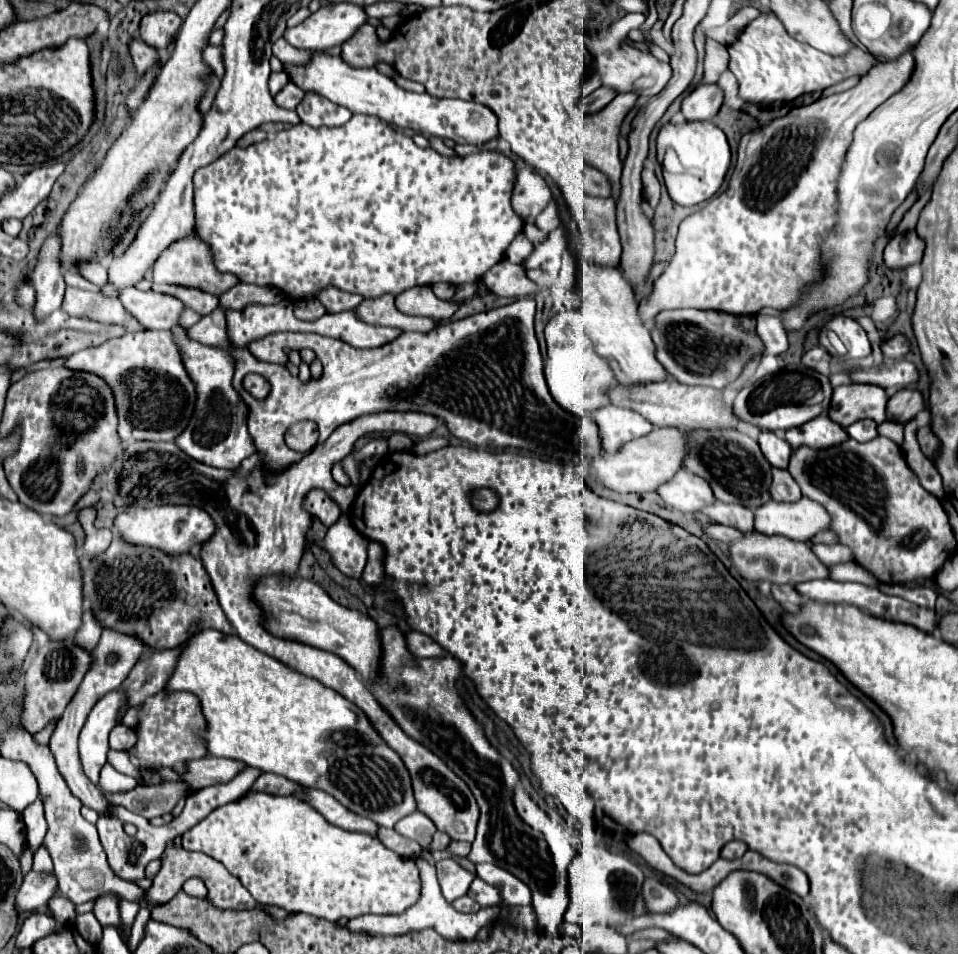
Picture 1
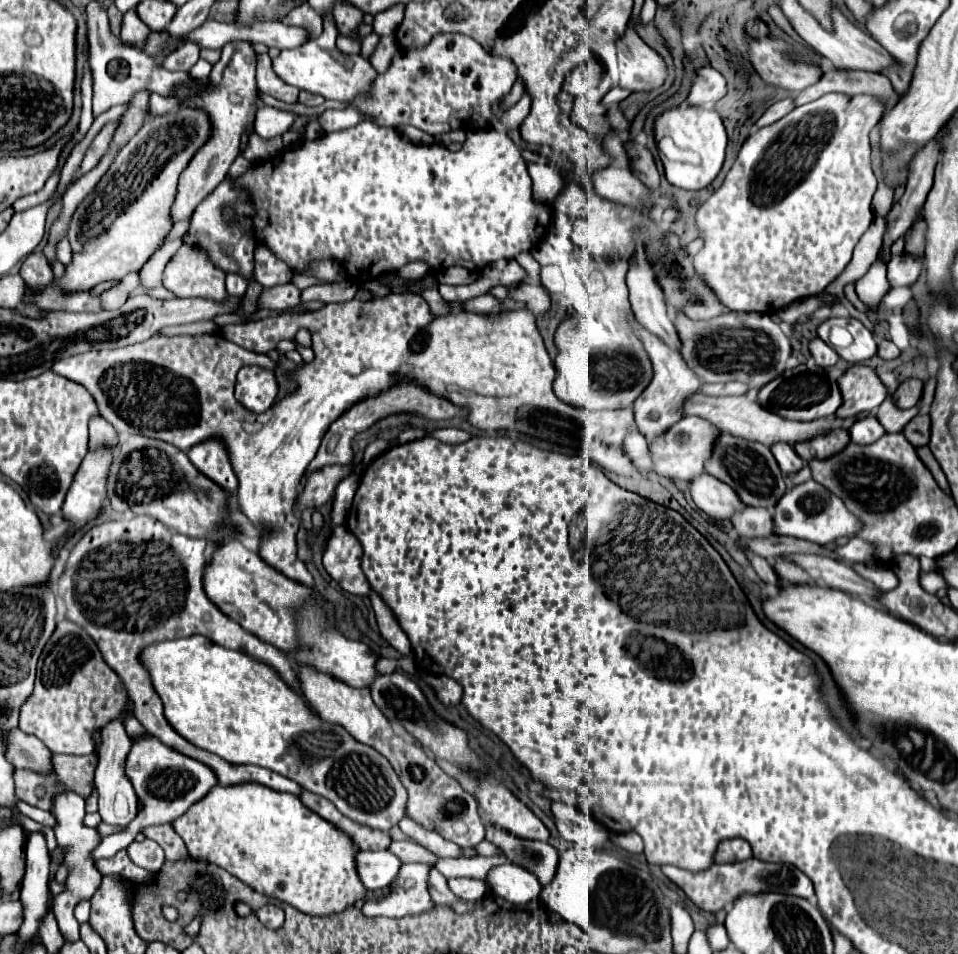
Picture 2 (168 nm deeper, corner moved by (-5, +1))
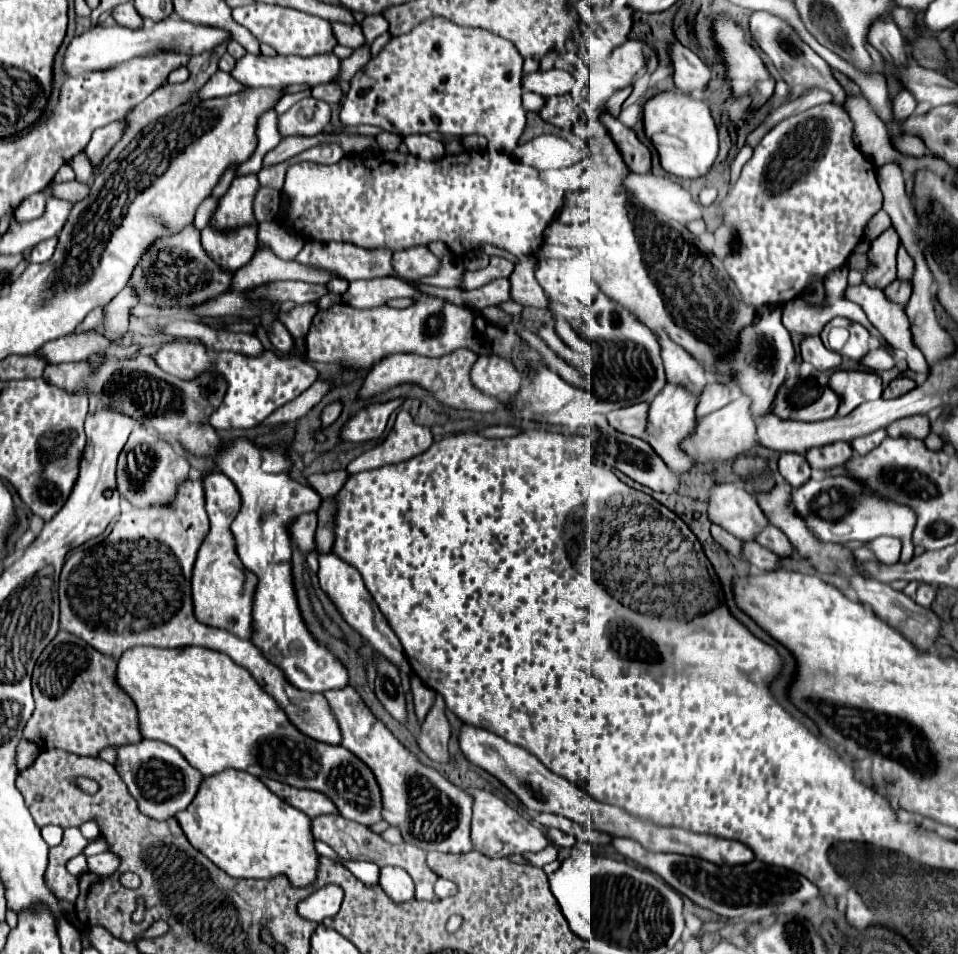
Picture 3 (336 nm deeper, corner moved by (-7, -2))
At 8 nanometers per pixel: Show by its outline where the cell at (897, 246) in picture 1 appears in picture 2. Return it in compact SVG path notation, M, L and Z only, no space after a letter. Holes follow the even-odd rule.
M893 255L891 263L887 263L887 279L891 287L911 287L919 273L921 273L921 261L913 259L911 255Z

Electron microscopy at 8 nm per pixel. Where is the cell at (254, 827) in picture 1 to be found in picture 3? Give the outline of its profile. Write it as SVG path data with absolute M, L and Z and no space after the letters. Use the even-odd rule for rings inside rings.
M225 770L225 774L205 778L197 798L187 810L177 814L177 822L191 846L233 878L287 876L293 888L307 888L317 880L319 852L315 850L311 818L277 798L259 778L251 774Z

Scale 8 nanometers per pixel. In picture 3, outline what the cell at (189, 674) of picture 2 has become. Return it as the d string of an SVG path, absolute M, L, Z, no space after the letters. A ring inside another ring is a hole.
M137 646L127 650L117 664L117 682L133 698L139 710L139 724L143 738L161 740L169 746L181 750L189 764L197 766L203 776L219 774L225 768L243 770L253 776L267 776L277 782L285 782L295 788L317 790L333 800L339 814L347 820L371 826L381 822L383 816L383 796L375 780L375 774L365 762L361 762L353 752L345 750L341 744L333 746L327 742L313 740L299 732L285 710L271 698L257 680L243 666L235 664L227 654L209 648L153 648Z

